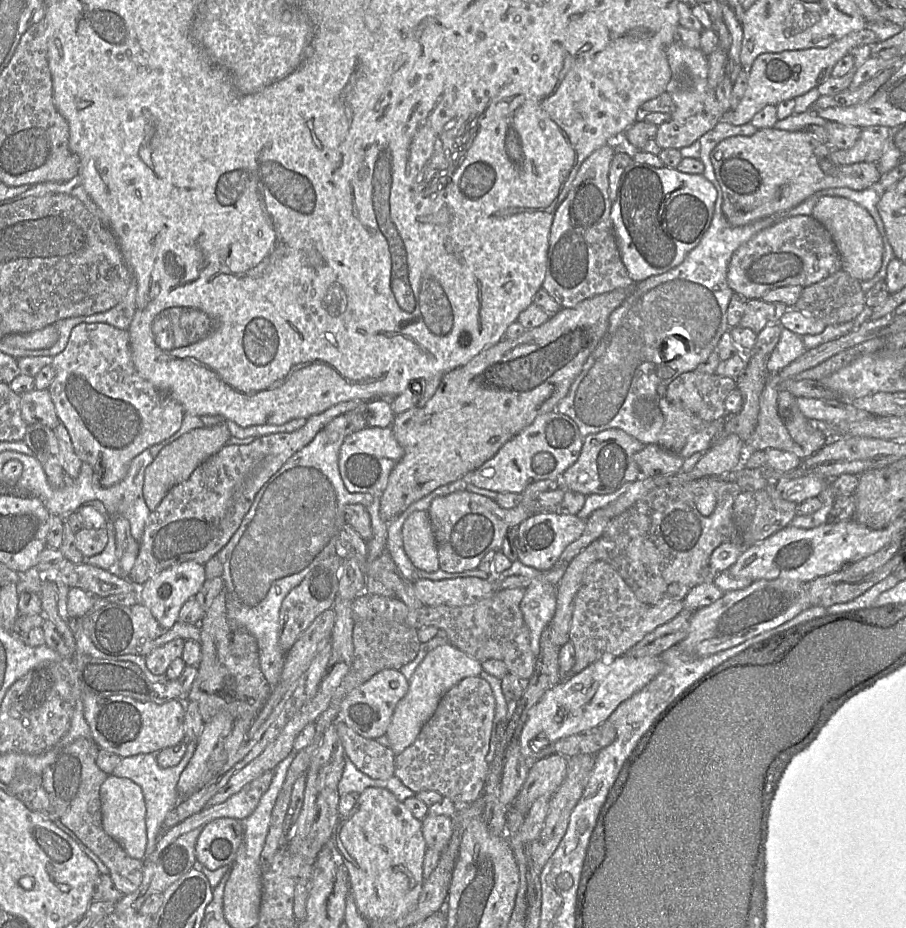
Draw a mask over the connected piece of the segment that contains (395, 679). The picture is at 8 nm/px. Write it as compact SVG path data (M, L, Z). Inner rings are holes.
M384 669L352 690L341 702L339 719L359 735L376 739L385 735L398 702L406 695L409 680L397 669Z

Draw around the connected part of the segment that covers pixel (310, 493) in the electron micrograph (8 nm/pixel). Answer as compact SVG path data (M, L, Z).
M322 429L309 444L293 454L263 485L240 527L217 554L223 565L222 578L230 627L232 630L246 631L256 639L260 668L271 687L279 683L285 663L286 652L279 644L279 614L284 598L315 565L336 553L340 530L346 524L346 506L361 504L365 507L374 499L372 494L351 492L344 485L338 467L342 442L330 442Z

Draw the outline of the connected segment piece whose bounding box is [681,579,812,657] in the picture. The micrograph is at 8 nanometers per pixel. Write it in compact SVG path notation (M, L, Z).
M756 580L748 587L724 593L709 606L695 611L682 649L695 657L706 657L737 646L774 629L810 608L806 583L788 580Z

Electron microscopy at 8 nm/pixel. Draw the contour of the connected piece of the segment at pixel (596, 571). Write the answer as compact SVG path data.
M595 561L586 569L574 600L569 631L575 649L571 673L576 674L597 661L626 654L648 633L672 620L683 609L683 601L658 605L641 602L612 566L604 561Z

